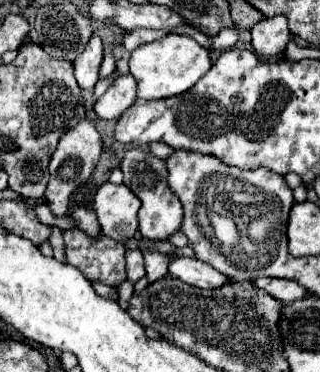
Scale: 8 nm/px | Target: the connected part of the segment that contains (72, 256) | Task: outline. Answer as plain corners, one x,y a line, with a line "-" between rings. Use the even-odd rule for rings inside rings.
79,229
63,231
67,263
81,269
89,281
101,281
109,287
121,285
125,277
125,245
109,237
91,239

